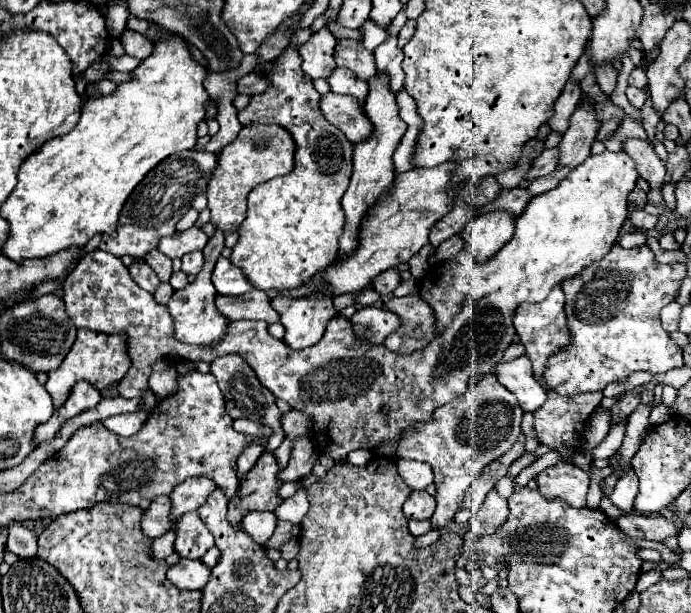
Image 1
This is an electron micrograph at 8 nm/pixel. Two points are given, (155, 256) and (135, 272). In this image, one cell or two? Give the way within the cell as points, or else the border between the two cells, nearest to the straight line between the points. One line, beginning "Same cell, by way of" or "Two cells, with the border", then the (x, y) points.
Two cells, with the border (144, 259), (152, 267), (152, 270), (154, 270), (154, 272), (159, 276), (161, 282)

